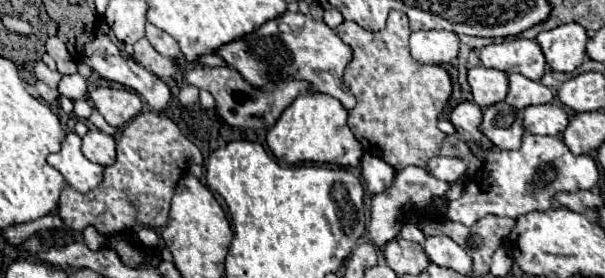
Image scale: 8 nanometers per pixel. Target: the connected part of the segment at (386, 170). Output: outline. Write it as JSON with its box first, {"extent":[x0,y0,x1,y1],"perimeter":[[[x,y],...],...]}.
{"extent":[361,153,395,195],"perimeter":[[[369,153],[363,155],[361,167],[363,167],[365,185],[373,195],[383,193],[387,189],[387,183],[391,183],[389,177],[395,177],[395,169],[391,165],[387,165],[383,159]]]}

